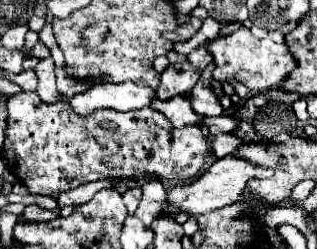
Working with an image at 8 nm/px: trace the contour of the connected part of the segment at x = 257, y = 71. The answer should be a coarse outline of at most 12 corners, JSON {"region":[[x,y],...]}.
{"region":[[248,28],[208,42],[214,80],[280,88],[296,66],[286,44]]}

